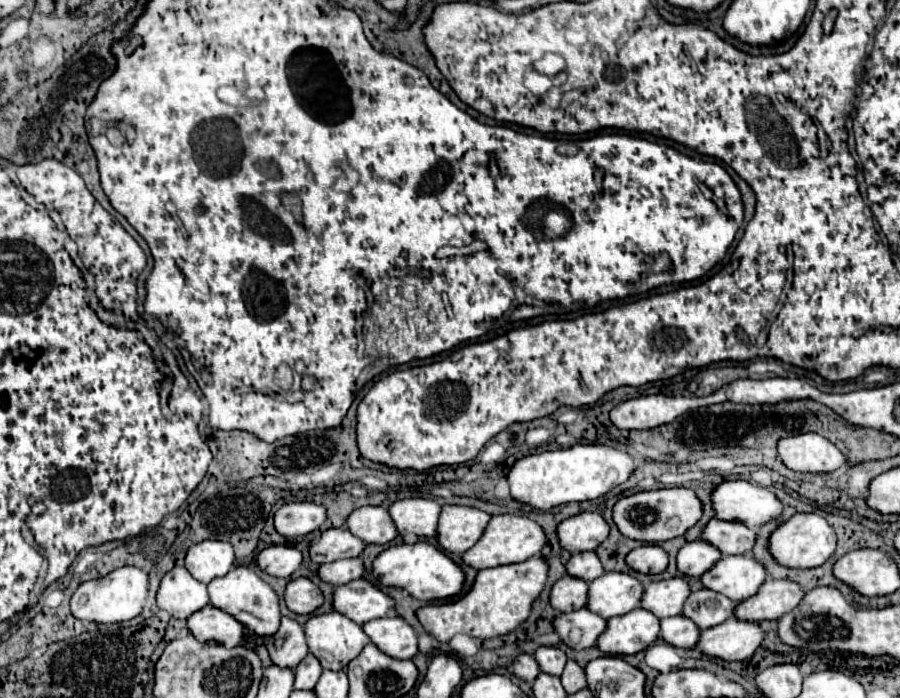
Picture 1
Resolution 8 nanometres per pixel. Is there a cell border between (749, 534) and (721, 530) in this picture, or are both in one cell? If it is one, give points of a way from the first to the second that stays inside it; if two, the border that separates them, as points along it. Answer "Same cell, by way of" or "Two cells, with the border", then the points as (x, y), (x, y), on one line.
Same cell, by way of (735, 531)

